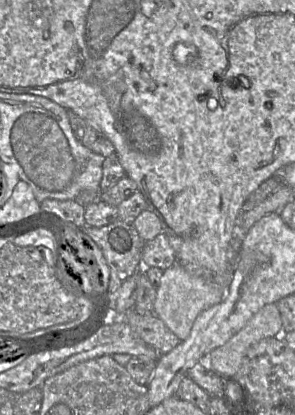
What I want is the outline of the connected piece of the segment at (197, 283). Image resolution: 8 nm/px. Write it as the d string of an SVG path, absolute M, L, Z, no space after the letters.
M176 261L174 265L163 271L157 287L153 313L180 341L183 341L190 335L193 323L199 313L222 302L227 295L226 290L222 285L185 269Z

